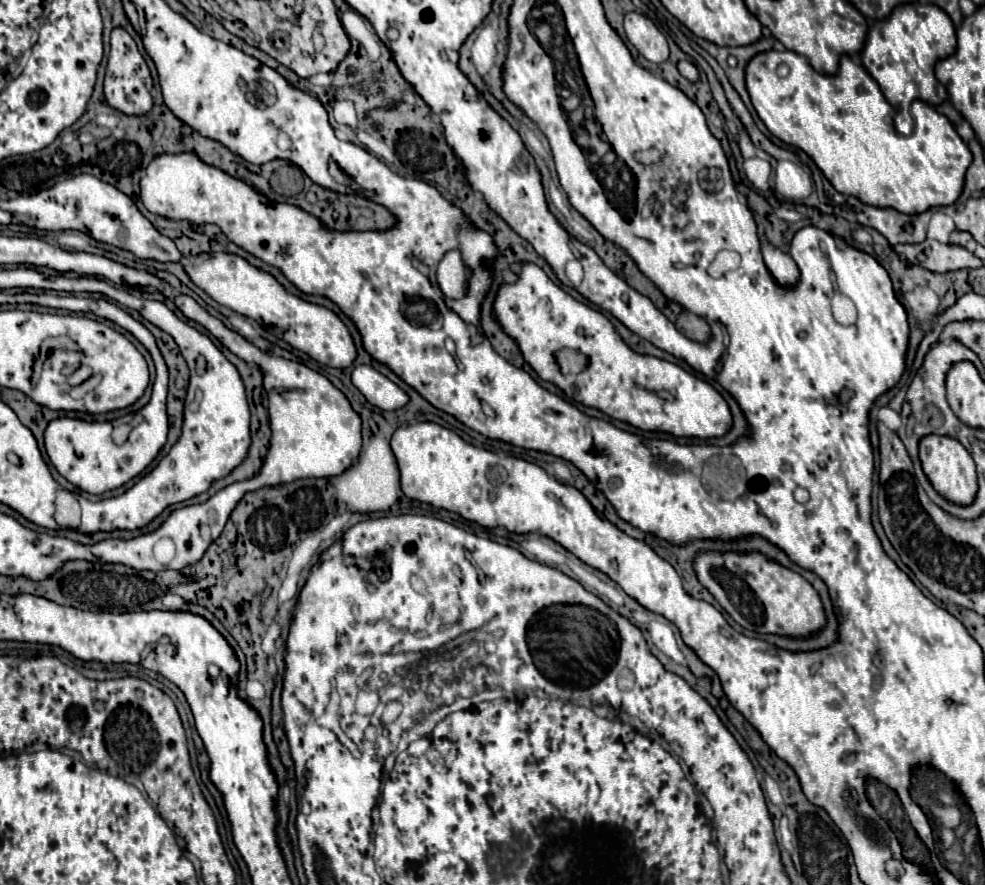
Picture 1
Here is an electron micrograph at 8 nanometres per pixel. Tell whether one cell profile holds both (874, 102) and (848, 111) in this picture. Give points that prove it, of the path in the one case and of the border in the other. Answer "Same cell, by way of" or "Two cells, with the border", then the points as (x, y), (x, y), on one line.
Same cell, by way of (861, 103)

